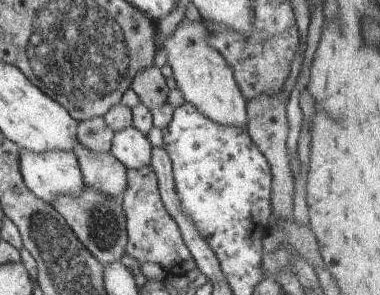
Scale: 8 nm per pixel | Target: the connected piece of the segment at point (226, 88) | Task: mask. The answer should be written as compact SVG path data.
M185 18L178 28L165 40L167 63L173 70L176 84L186 102L190 103L202 116L216 124L247 130L247 102L239 91L233 77L233 69L216 49L207 43L206 29L201 22L187 21Z

